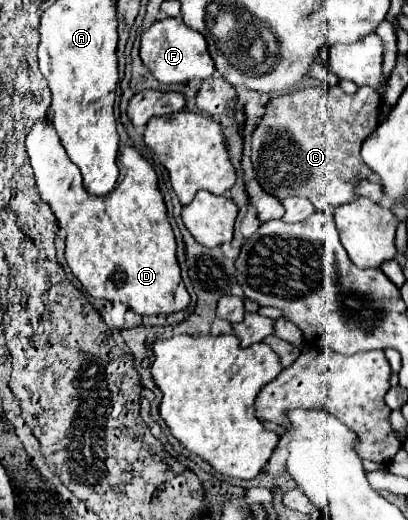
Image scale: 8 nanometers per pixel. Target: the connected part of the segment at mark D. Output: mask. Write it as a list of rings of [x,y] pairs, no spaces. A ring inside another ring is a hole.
[[[48,121],[36,123],[32,131],[26,137],[26,151],[36,175],[36,185],[42,195],[42,199],[52,207],[52,213],[56,215],[60,225],[66,227],[66,261],[72,269],[74,277],[84,285],[88,295],[94,299],[108,299],[108,301],[120,301],[134,313],[142,317],[150,315],[170,315],[186,309],[190,305],[190,295],[182,283],[180,267],[176,261],[176,241],[172,227],[168,223],[166,205],[158,191],[158,179],[154,169],[142,159],[138,151],[132,147],[120,147],[118,151],[118,167],[120,167],[120,179],[112,193],[104,197],[92,197],[86,195],[82,187],[82,175],[78,167],[68,159],[56,131]]]

